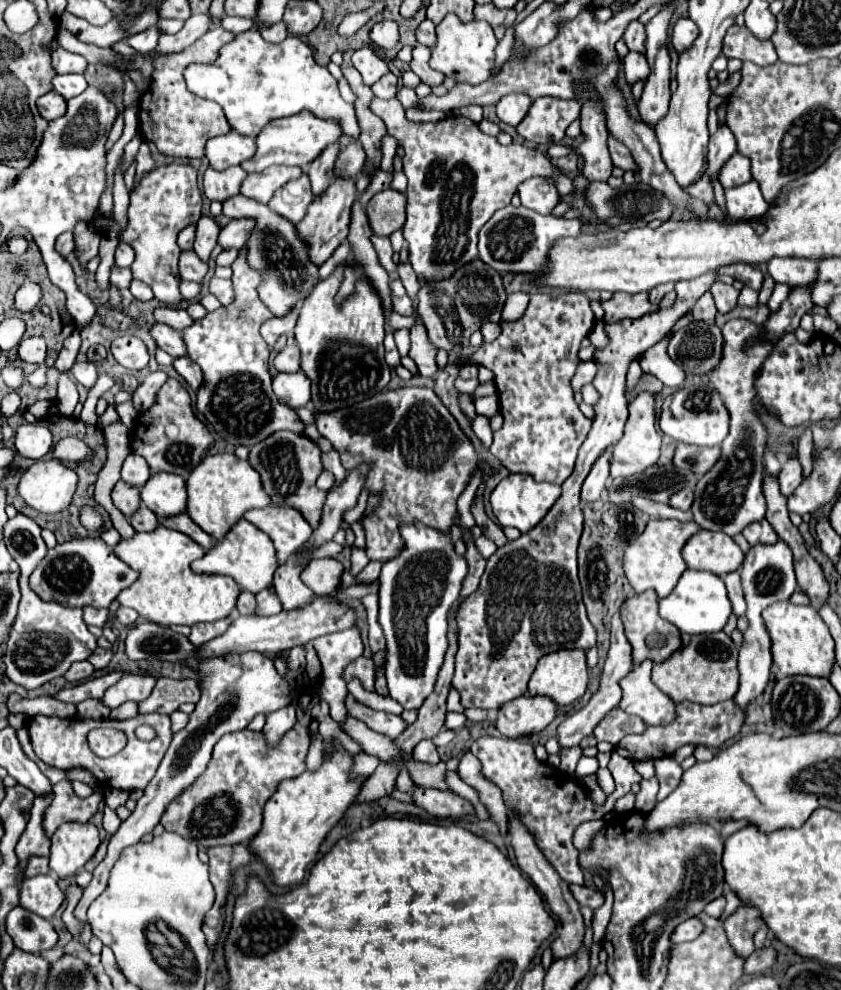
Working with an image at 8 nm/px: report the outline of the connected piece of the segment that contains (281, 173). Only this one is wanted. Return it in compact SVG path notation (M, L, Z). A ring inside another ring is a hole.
M270 166L268 170L260 172L260 174L248 174L248 178L242 182L242 194L248 198L256 198L258 202L268 204L270 198L274 196L274 192L278 188L282 188L286 182L300 178L304 172L302 168L294 166Z

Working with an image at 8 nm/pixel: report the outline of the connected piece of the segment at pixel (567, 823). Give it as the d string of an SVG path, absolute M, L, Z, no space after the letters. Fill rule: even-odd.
M484 734L472 742L472 754L480 758L482 774L486 774L486 778L490 778L490 782L494 782L502 790L506 808L514 812L522 822L522 826L530 830L530 834L536 840L536 846L542 850L544 858L548 858L548 862L554 864L554 870L560 874L560 878L566 880L568 884L580 884L580 886L584 884L584 874L578 864L578 850L572 844L572 832L576 830L578 824L586 820L604 818L614 808L614 802L620 796L628 794L632 784L642 780L642 776L636 774L634 764L630 760L618 754L611 754L608 769L616 782L616 790L606 798L604 804L596 804L588 796L588 790L580 780L574 780L562 770L546 762L540 762L534 754L532 744Z

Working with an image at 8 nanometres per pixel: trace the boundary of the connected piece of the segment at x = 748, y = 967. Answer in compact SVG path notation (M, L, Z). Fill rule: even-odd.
M772 946L764 948L764 950L756 950L752 956L746 958L744 974L760 974L766 968L772 968L776 962L776 956L778 956L778 952Z

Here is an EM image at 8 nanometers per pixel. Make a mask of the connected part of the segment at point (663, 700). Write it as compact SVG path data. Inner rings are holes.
M646 660L634 666L626 678L622 678L620 708L626 714L640 716L646 724L668 724L674 718L674 702L650 680L650 670L652 662Z

